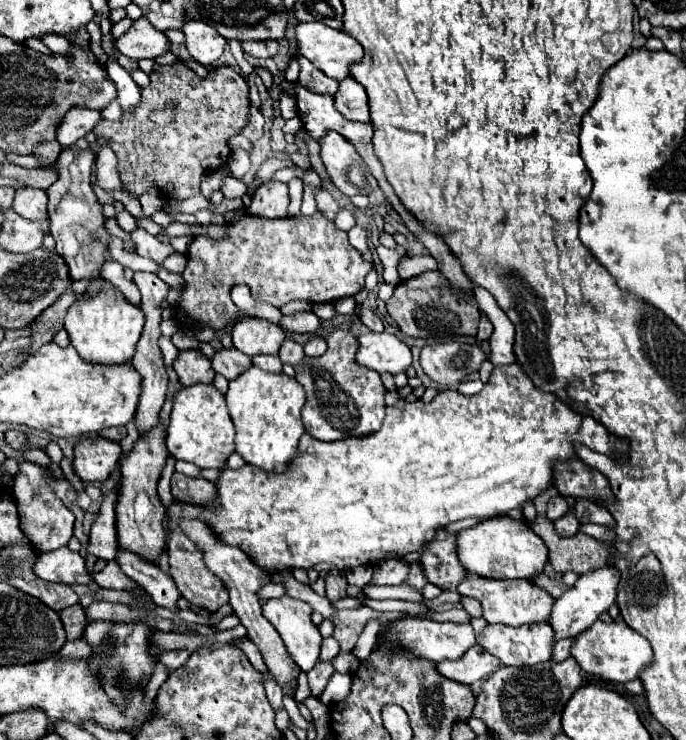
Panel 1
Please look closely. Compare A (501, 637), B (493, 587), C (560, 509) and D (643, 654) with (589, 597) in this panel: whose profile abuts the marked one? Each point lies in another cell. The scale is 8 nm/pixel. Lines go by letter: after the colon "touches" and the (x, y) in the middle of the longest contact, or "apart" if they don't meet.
A: touches (553, 630)
B: touches (551, 610)
C: apart
D: touches (586, 628)

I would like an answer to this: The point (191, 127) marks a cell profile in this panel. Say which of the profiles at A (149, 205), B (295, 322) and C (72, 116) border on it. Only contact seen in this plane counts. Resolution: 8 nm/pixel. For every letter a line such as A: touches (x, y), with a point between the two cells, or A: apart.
A: touches (154, 187)
B: apart
C: touches (96, 123)

